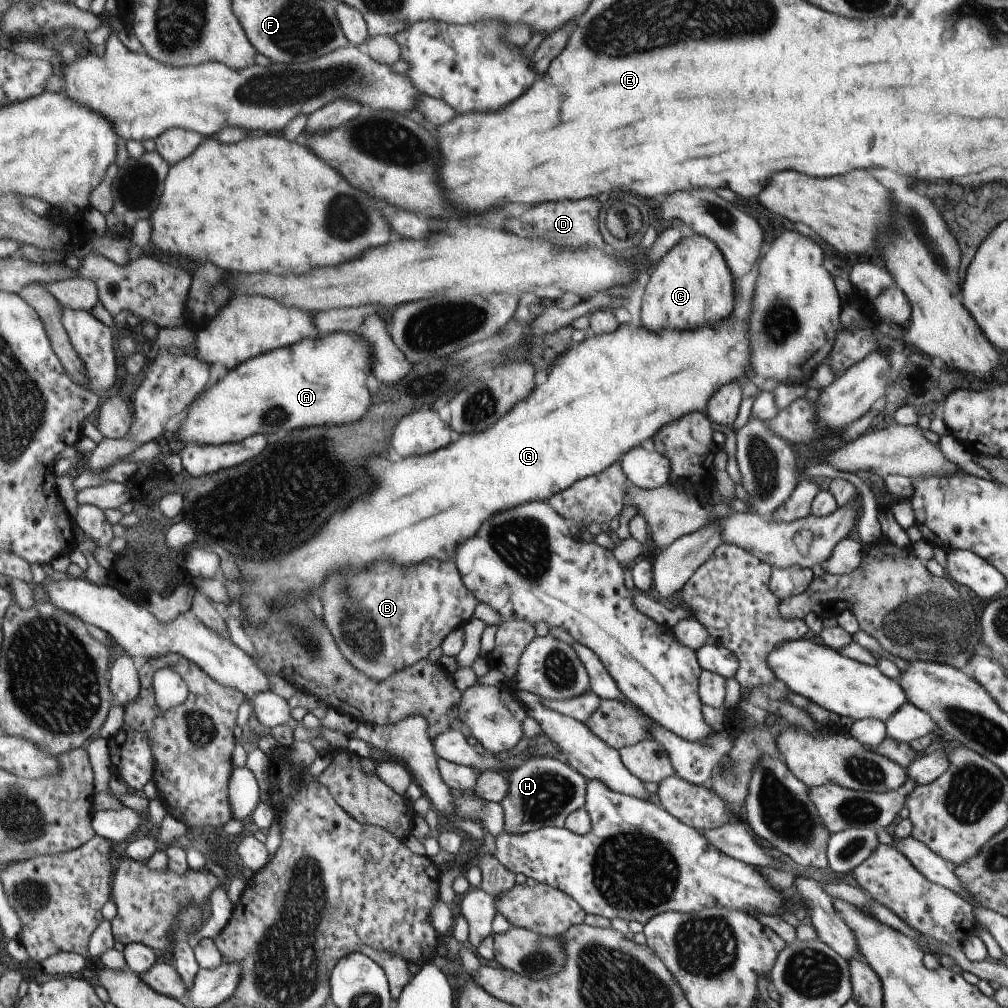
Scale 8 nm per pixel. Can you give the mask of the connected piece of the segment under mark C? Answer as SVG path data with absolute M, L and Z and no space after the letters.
M700 234L681 237L651 268L640 300L641 324L657 332L661 328L687 330L703 326L707 322L717 322L731 312L731 288L731 274L717 250L717 245Z

